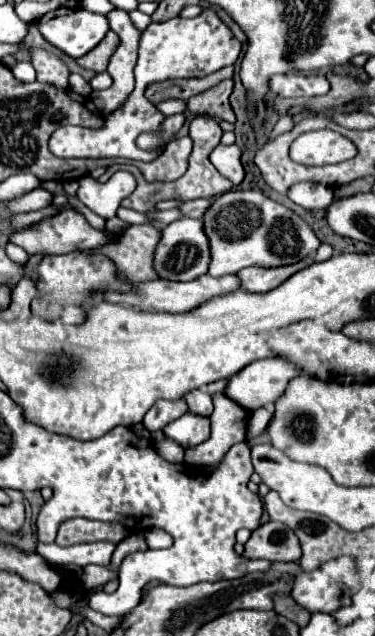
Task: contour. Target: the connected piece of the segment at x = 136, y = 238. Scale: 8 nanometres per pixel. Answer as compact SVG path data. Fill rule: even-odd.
M140 224L140 226L130 226L126 232L122 232L116 240L116 244L106 244L100 250L94 252L102 252L104 256L108 256L110 260L116 260L114 264L118 266L120 274L124 274L128 280L132 282L148 282L148 280L156 280L156 270L152 270L152 256L156 250L156 244L160 242L160 230L150 226L150 224Z

